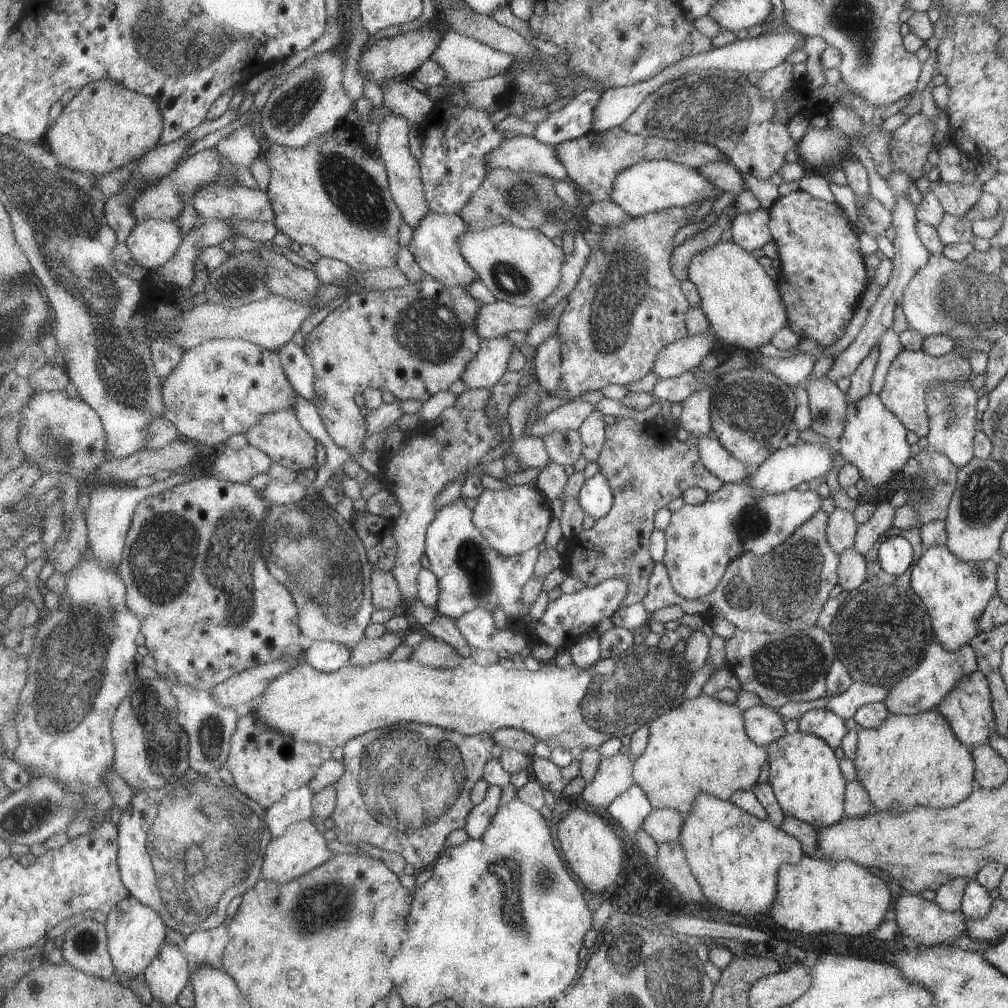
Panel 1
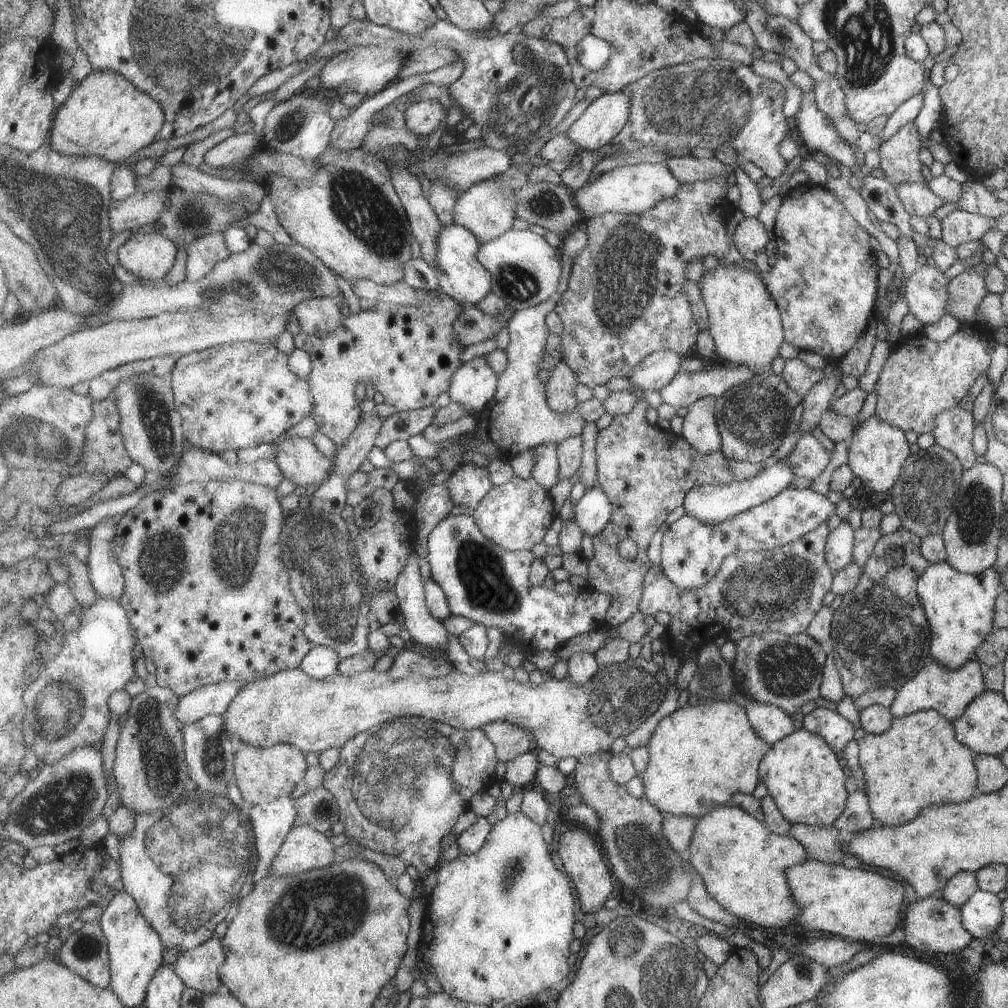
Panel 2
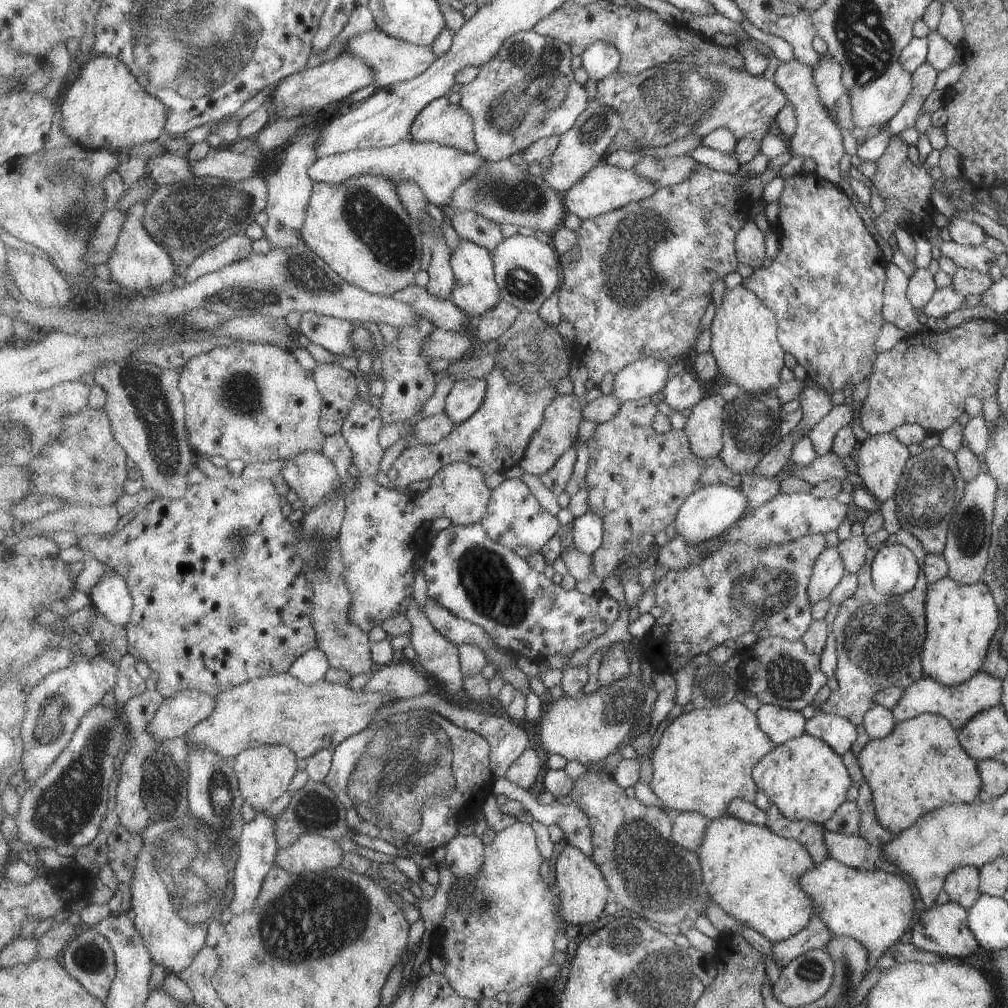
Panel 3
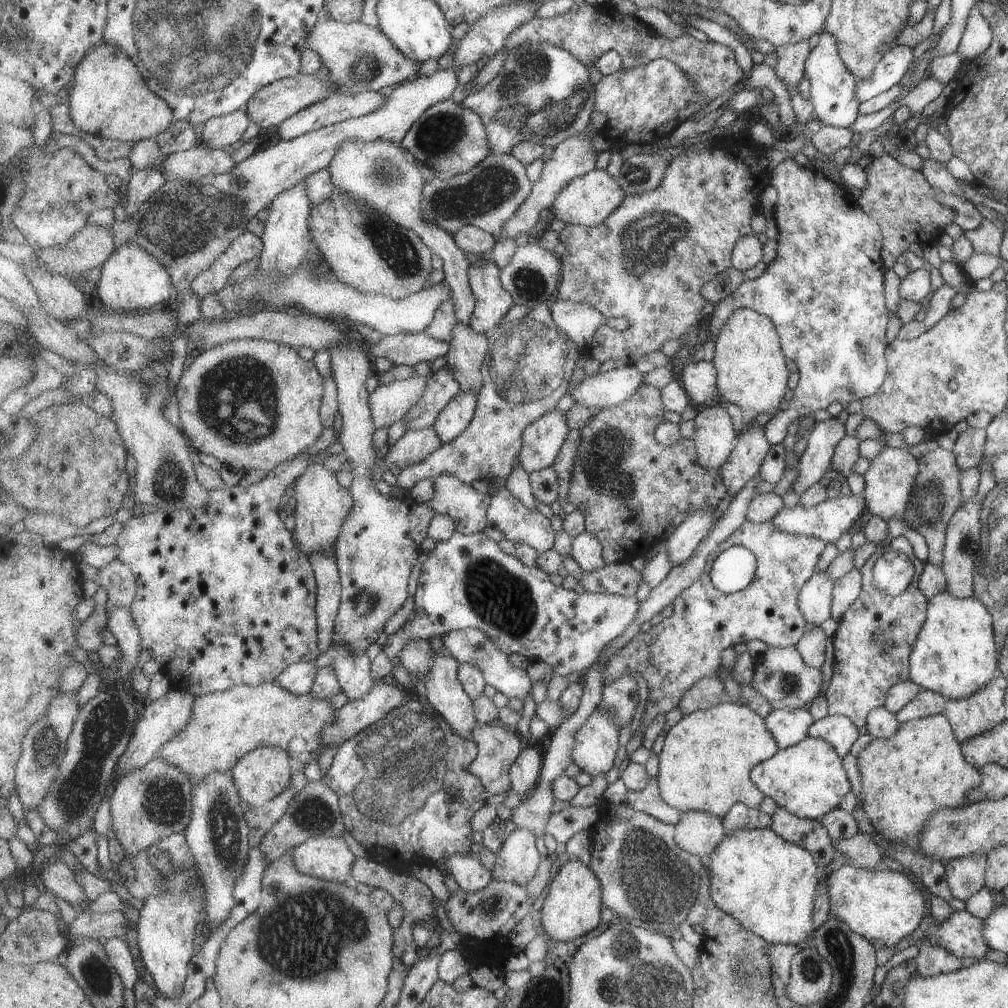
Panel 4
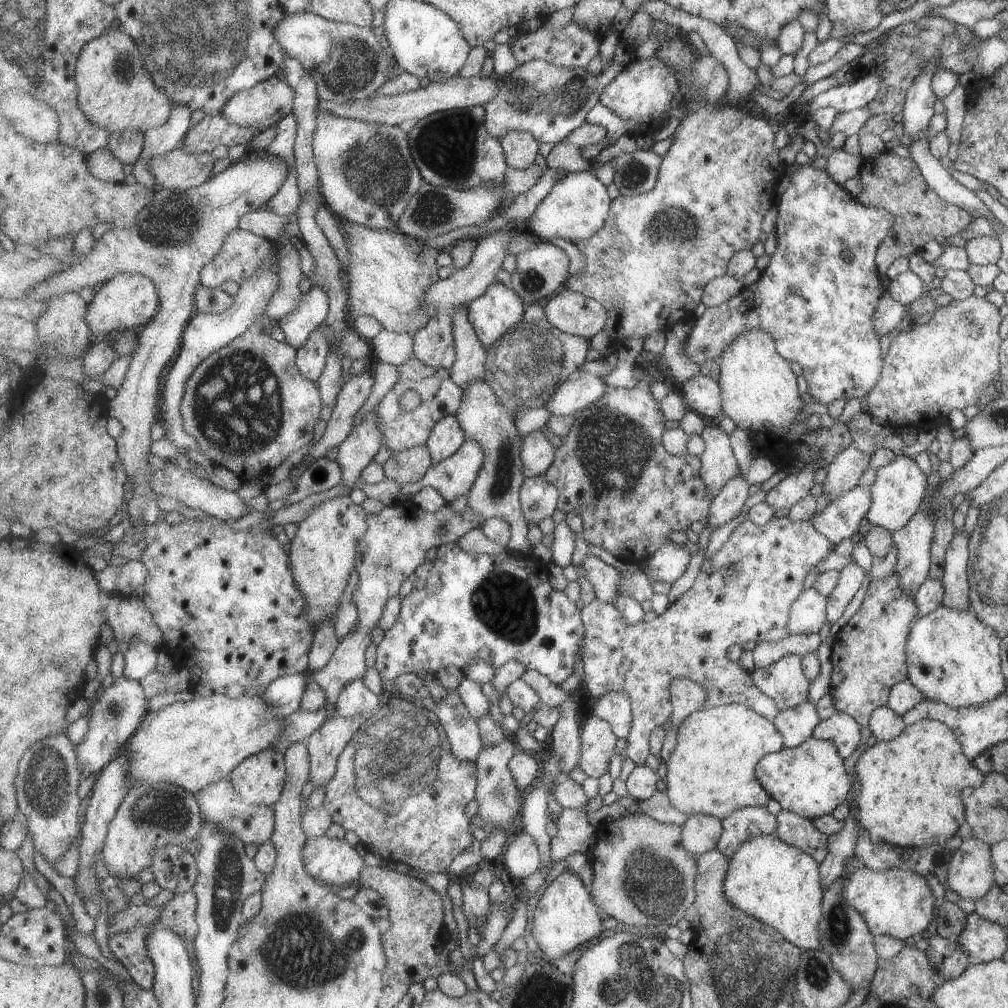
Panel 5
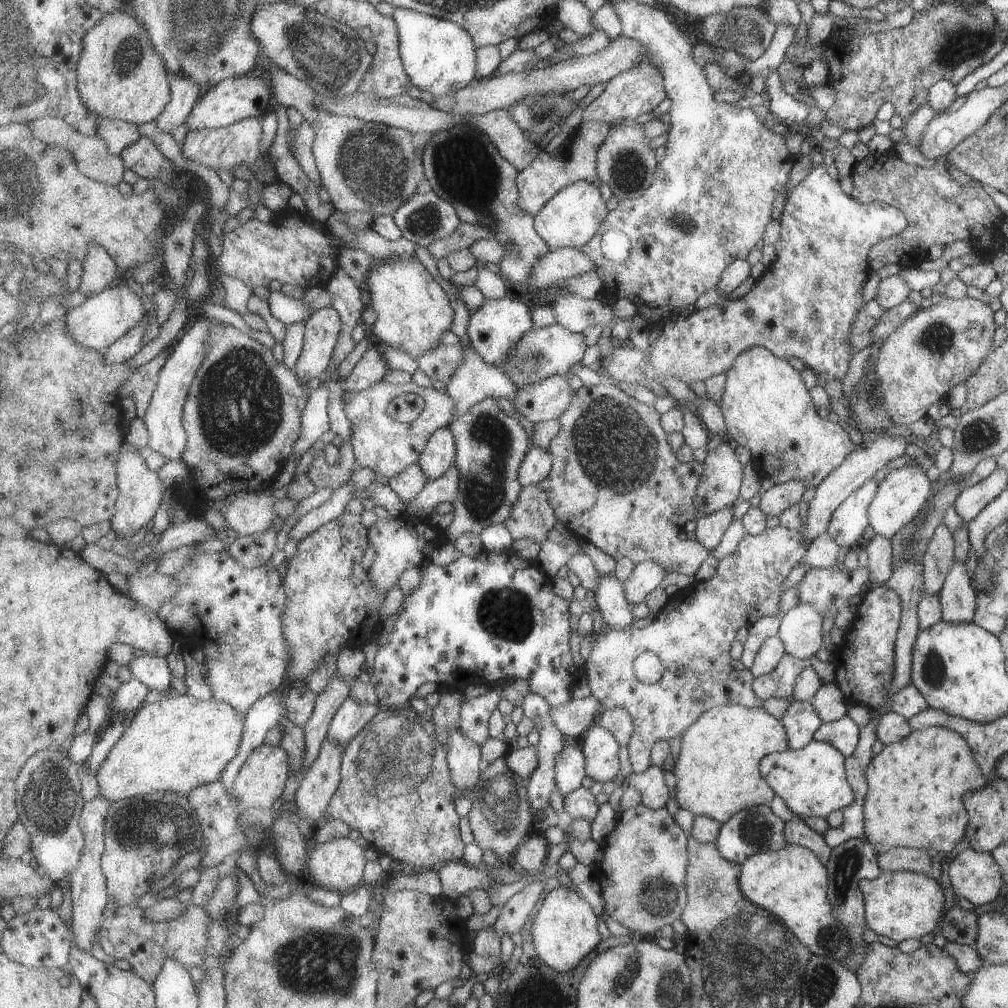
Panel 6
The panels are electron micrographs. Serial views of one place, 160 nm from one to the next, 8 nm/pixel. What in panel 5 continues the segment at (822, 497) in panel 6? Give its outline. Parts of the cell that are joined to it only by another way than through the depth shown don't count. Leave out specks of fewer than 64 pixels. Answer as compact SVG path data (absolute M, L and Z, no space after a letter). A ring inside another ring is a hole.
M853 446L839 452L826 467L827 472L822 483L823 494L827 494L831 501L839 494L856 487L859 477L868 469L869 459L870 454L860 452Z

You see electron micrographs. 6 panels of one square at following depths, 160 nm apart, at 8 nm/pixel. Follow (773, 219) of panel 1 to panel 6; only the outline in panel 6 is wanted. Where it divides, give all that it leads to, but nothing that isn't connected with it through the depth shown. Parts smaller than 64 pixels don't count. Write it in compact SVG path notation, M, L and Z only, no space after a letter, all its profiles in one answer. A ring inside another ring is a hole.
M821 164L813 167L803 180L791 188L791 192L787 193L787 198L785 198L784 203L783 212L778 219L780 225L779 238L774 243L775 250L777 250L775 254L777 254L777 256L775 256L771 265L765 267L761 277L755 280L752 289L743 296L743 298L730 300L730 302L725 305L695 310L688 316L679 317L677 320L671 320L671 322L668 322L663 326L661 337L655 342L655 344L648 348L650 351L649 354L641 352L641 350L632 347L627 342L615 343L613 354L611 354L609 358L603 358L605 372L611 374L611 376L615 376L615 378L621 380L621 382L633 382L633 384L641 384L641 386L645 387L647 387L647 382L652 378L660 385L663 379L675 378L690 386L694 382L707 380L707 378L711 378L711 376L715 376L716 374L726 374L729 371L729 368L733 368L733 364L736 363L737 356L740 356L741 352L748 351L748 349L752 347L761 346L762 348L768 349L773 356L779 357L780 359L788 360L789 358L799 358L803 362L804 368L811 370L816 375L817 385L819 386L829 384L829 380L842 380L846 375L848 362L855 354L855 352L849 354L849 332L851 332L853 316L855 316L865 304L862 296L862 289L871 275L868 252L872 250L872 247L875 244L904 231L907 227L907 218L899 209L895 209L889 204L884 204L880 201L860 203L859 201L853 200L853 198L849 198L849 196L845 196L845 194L841 192L841 188L839 188L839 182L837 182L837 179L831 178L826 172L826 168Z

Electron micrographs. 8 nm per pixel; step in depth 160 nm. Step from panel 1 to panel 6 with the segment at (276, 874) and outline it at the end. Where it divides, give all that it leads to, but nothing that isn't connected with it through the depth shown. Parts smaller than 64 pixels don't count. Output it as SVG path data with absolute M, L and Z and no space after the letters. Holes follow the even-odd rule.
M345 837L323 844L315 843L312 847L313 850L308 853L308 865L304 873L308 883L342 893L356 889L363 883L368 861L365 850L355 840Z

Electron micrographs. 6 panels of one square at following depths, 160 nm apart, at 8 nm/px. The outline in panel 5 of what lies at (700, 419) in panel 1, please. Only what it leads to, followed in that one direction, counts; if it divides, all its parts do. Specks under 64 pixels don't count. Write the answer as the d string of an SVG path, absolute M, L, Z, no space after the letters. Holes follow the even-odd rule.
M717 421L707 422L702 438L705 440L706 450L705 454L700 457L701 476L709 486L709 490L713 492L713 496L717 497L719 492L727 486L729 480L739 474L740 465L735 458L729 434L725 434L717 426Z

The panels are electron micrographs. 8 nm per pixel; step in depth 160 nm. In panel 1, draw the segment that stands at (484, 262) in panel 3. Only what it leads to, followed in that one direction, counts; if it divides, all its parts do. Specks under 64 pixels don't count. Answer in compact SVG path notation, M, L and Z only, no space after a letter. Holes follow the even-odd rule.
M433 210L425 216L419 226L413 230L413 240L409 250L415 255L417 262L426 270L432 278L441 281L451 288L469 288L475 281L480 280L480 274L469 264L463 256L459 239L467 231L471 230L461 215L439 214Z

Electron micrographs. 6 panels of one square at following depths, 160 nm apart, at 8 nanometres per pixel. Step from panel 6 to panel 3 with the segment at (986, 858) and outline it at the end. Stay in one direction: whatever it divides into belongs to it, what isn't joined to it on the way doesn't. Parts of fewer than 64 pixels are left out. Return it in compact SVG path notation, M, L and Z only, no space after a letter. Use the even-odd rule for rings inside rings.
M961 866L954 870L944 882L943 889L951 903L968 910L980 899L979 870L971 866Z

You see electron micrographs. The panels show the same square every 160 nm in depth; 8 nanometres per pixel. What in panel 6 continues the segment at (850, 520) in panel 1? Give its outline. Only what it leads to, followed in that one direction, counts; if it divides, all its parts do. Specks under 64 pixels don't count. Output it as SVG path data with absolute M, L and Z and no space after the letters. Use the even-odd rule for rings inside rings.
M801 602L801 604L795 604L793 608L790 608L784 615L779 615L779 617L781 624L776 636L784 645L785 653L797 659L812 658L822 645L822 617L820 613L811 604Z

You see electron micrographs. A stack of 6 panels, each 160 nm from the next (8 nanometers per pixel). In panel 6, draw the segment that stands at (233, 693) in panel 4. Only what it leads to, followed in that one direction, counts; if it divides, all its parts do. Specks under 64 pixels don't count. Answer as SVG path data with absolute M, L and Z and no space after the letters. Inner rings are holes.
M174 693L173 696L167 696L163 700L153 703L151 705L145 705L136 715L132 717L132 723L128 729L124 732L124 735L119 739L118 743L111 749L108 757L102 762L100 769L96 774L96 780L99 786L99 793L103 798L111 800L115 803L125 798L133 798L133 796L139 796L139 794L149 794L149 792L175 792L178 794L189 795L194 789L197 789L203 785L211 784L220 780L221 774L223 774L225 768L233 762L233 758L238 756L240 752L241 742L243 742L245 734L245 722L247 722L248 712L239 712L233 704L229 702L214 700L200 700L190 696L188 694L180 696Z

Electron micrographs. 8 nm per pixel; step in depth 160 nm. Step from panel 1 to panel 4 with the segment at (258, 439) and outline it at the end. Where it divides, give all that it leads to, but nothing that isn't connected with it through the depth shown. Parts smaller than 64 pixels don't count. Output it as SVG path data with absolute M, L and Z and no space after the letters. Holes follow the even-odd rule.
M312 463L293 485L293 494L295 495L296 509L294 515L296 518L296 527L293 532L297 538L297 543L301 546L301 550L305 554L313 554L313 552L325 552L327 548L336 548L337 540L340 539L341 528L345 524L345 520L349 518L349 514L353 512L353 494L348 488L343 488L335 476L335 472L329 468L324 468L322 463Z

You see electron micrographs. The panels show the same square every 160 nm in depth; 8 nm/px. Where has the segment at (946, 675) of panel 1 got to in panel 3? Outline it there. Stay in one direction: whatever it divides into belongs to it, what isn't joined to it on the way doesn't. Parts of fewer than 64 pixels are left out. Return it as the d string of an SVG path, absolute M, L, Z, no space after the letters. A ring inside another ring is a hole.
M978 671L972 679L965 680L962 684L955 684L955 686L945 686L940 681L933 680L931 676L923 674L916 683L909 684L909 687L903 689L901 698L897 700L897 704L890 712L896 722L913 719L924 713L935 714L951 722L952 728L958 732L959 728L964 727L970 719L973 719L973 716L985 711L985 708L1000 704L1002 694L1003 682L981 671Z

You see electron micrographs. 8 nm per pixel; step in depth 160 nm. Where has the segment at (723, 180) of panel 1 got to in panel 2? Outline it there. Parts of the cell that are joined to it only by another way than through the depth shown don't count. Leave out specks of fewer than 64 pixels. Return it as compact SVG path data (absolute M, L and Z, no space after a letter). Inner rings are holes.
M683 155L682 157L671 157L664 163L682 183L694 183L713 177L727 178L731 173L739 174L717 157L706 159Z

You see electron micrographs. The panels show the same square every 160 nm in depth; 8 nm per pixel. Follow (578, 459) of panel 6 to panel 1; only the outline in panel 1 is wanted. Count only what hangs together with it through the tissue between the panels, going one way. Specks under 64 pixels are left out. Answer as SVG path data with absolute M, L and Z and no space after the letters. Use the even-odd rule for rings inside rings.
M615 417L615 422L607 425L606 441L597 460L598 473L604 474L614 490L614 505L607 516L600 518L590 530L580 532L573 539L564 540L561 548L565 559L567 574L574 575L587 587L594 587L604 580L612 578L626 579L629 583L628 595L620 608L641 603L648 595L650 578L653 574L656 562L649 552L649 540L655 526L655 514L661 508L667 508L675 498L683 497L684 492L691 487L701 487L710 493L717 492L724 484L720 477L713 474L700 455L700 438L690 435L686 441L655 438L655 428L649 428L649 422L632 419L631 417Z

